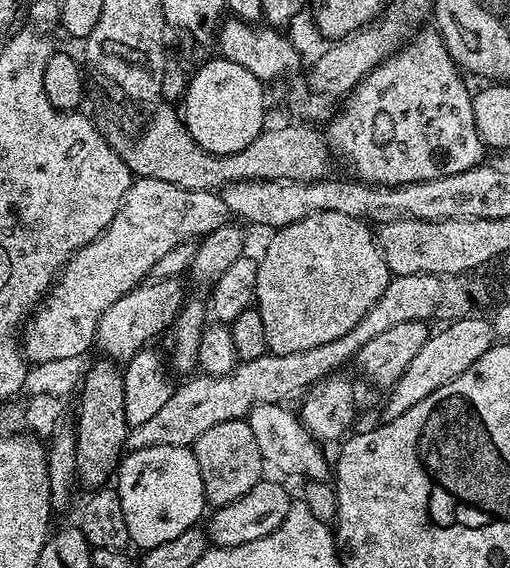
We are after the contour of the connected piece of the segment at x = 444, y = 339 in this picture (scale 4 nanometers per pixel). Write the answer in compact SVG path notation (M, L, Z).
M473 314L462 320L454 320L443 325L441 332L433 331L428 337L426 346L418 350L414 362L406 366L406 370L397 378L396 383L392 385L387 393L388 401L384 404L384 420L393 420L398 418L398 414L406 414L410 406L418 406L422 398L434 394L446 382L458 378L462 370L470 370L486 350L490 350L494 343L493 328L487 319L479 320L479 315Z

